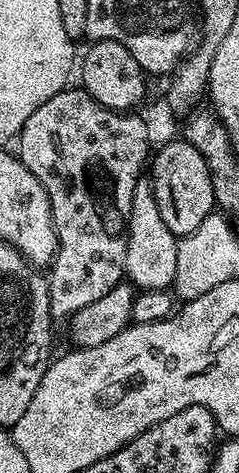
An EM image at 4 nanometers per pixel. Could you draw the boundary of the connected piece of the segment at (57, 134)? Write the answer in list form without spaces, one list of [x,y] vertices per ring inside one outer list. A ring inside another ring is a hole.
[[[67,87],[52,95],[44,107],[36,107],[17,135],[16,156],[28,171],[32,171],[32,175],[36,175],[36,179],[40,179],[50,200],[50,214],[58,240],[58,249],[48,269],[51,318],[68,319],[82,307],[88,307],[88,303],[96,303],[96,299],[108,295],[108,291],[123,280],[126,271],[126,223],[130,219],[134,183],[141,174],[138,172],[141,169],[143,172],[151,152],[150,129],[134,116],[138,115],[96,103],[96,99],[81,87]]]

